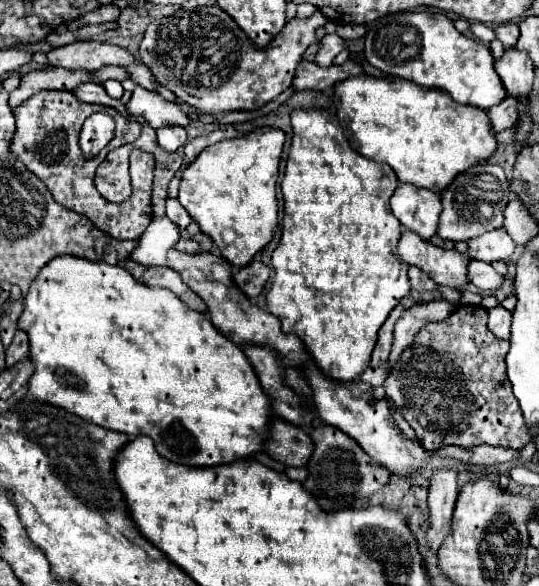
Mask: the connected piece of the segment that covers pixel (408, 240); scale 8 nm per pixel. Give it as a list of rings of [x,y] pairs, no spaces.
[[[408,230],[402,232],[398,244],[398,256],[408,264],[428,272],[432,280],[436,280],[436,284],[462,290],[470,282],[468,264],[472,262],[472,258],[468,254],[438,248],[432,242],[422,240],[414,232]]]

